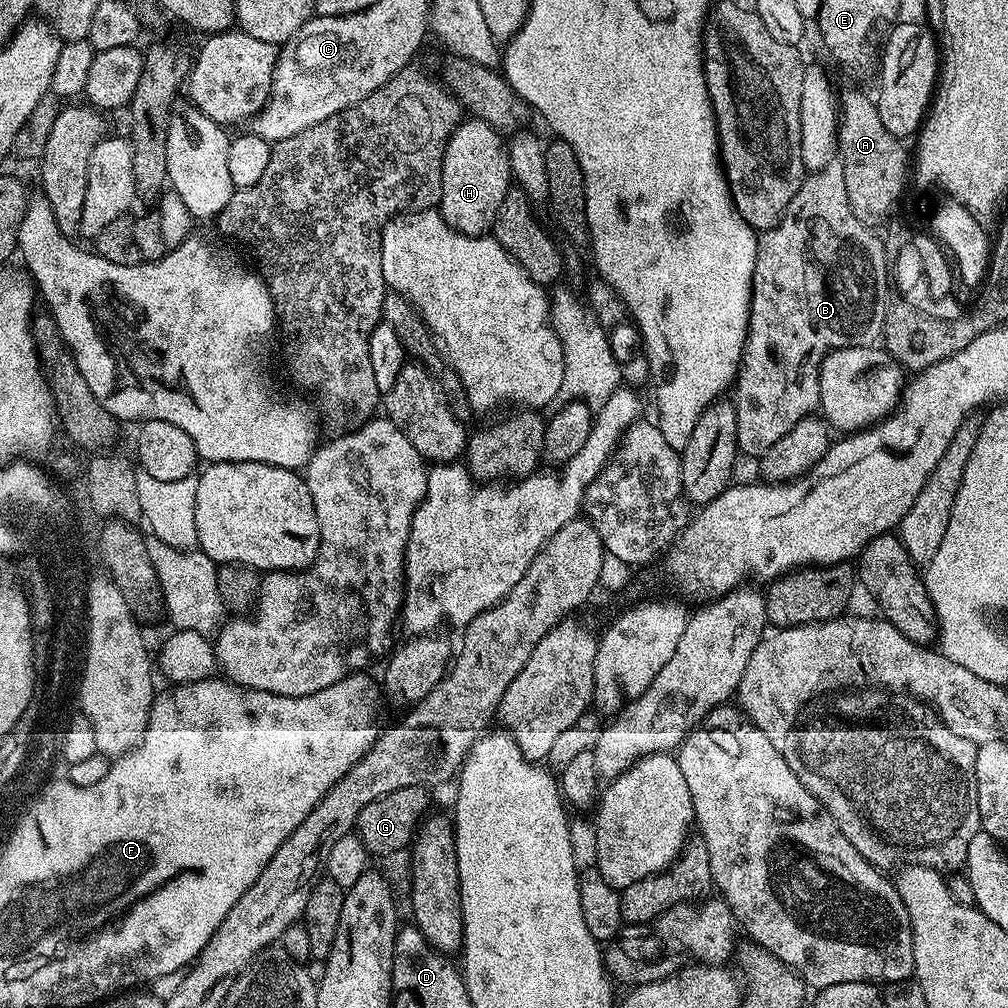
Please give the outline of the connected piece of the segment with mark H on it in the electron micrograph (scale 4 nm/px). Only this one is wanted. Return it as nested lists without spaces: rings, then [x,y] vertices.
[[[461,119],[446,142],[446,154],[442,158],[442,194],[438,205],[442,219],[455,232],[461,232],[467,236],[483,236],[491,233],[494,214],[498,214],[498,206],[502,206],[502,198],[506,198],[513,184],[514,177],[508,161],[505,137],[497,129],[491,128],[485,120]]]

